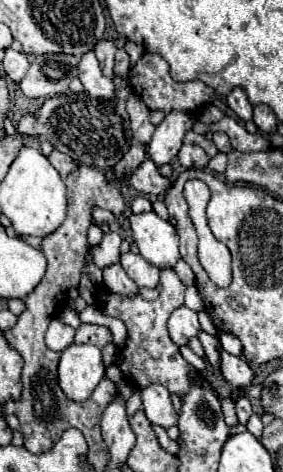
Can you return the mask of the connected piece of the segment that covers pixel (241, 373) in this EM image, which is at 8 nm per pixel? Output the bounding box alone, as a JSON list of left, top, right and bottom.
[221,351,255,389]

